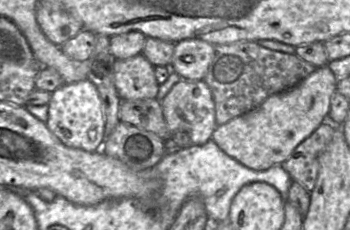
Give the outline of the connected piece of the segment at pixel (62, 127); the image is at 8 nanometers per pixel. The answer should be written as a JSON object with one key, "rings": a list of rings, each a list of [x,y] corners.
{"rings":[[[88,79],[63,84],[51,93],[46,126],[67,147],[96,152],[105,137],[105,120],[102,103],[95,85]]]}

